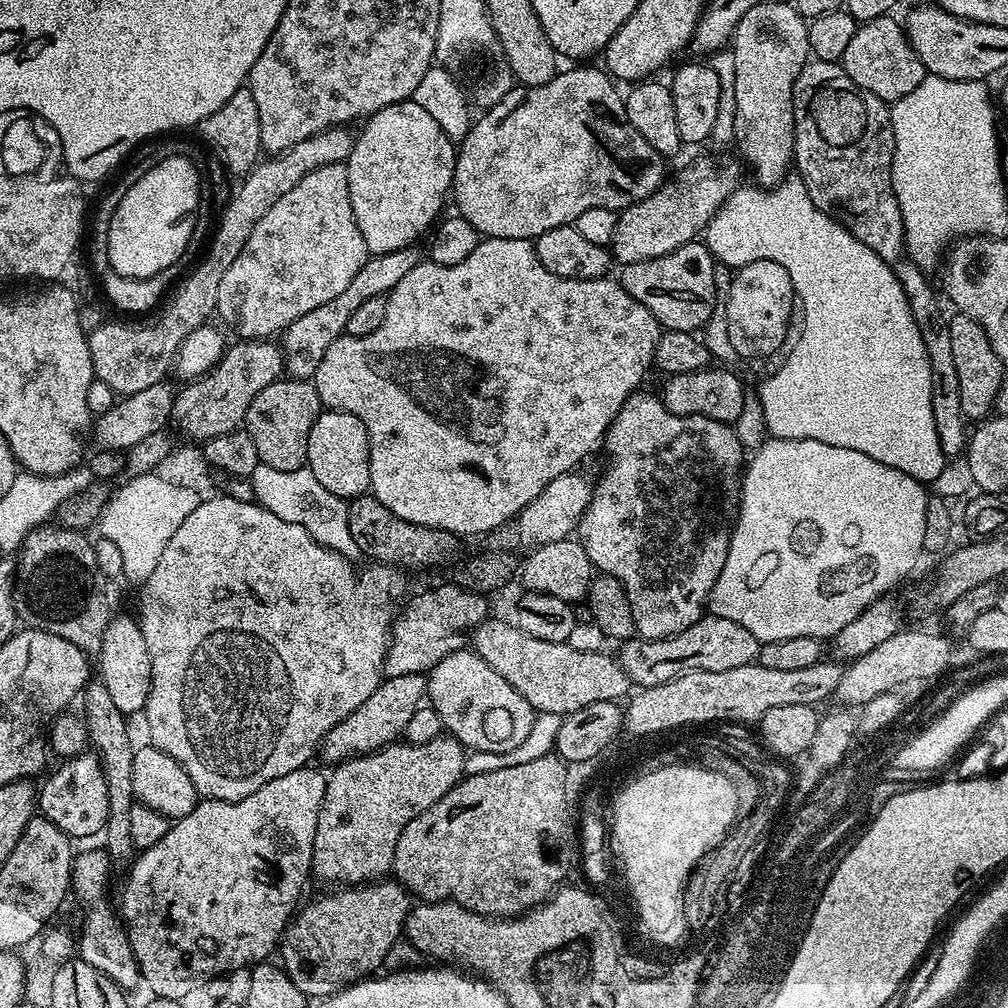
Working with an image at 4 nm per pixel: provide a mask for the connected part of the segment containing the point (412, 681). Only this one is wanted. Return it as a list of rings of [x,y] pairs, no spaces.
[[[425,673],[396,675],[387,677],[358,710],[348,715],[325,737],[321,745],[321,755],[330,761],[330,764],[340,763],[353,756],[374,752],[385,744],[397,741],[404,728],[411,722],[421,700],[427,695],[428,679]]]

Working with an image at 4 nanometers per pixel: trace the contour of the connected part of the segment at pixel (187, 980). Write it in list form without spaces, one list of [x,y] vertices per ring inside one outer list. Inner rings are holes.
[[[305,766],[290,774],[282,774],[282,778],[266,782],[266,786],[254,790],[254,794],[241,800],[201,799],[194,806],[194,810],[190,810],[190,814],[186,814],[169,827],[168,833],[161,840],[154,842],[154,846],[143,849],[137,855],[132,867],[123,877],[124,893],[120,896],[118,912],[123,919],[124,927],[128,930],[130,946],[136,955],[136,963],[140,965],[143,983],[149,984],[156,996],[178,1000],[197,981],[207,977],[222,976],[236,968],[247,968],[259,961],[267,961],[271,957],[271,952],[273,955],[277,951],[278,941],[301,903],[300,895],[304,892],[304,883],[307,882],[308,876],[310,880],[313,875],[312,847],[314,832],[318,830],[318,810],[326,790],[326,776],[323,771],[320,773],[318,769],[312,767]]]

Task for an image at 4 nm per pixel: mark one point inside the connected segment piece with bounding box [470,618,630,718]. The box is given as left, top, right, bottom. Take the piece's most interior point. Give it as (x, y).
(552, 676)

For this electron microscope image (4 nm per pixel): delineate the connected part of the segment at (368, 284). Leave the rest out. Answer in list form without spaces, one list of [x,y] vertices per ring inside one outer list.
[[[413,246],[394,250],[390,254],[369,255],[362,270],[354,274],[350,286],[346,286],[346,290],[338,294],[338,298],[330,298],[326,306],[318,306],[318,310],[310,310],[310,314],[302,314],[302,318],[298,318],[289,328],[285,328],[282,333],[282,347],[287,375],[294,380],[312,380],[326,350],[330,350],[330,342],[345,335],[344,327],[350,314],[354,314],[354,310],[362,306],[362,302],[367,302],[375,296],[384,296],[391,292],[394,286],[398,286],[398,282],[402,282],[402,278],[406,278],[406,274],[410,274],[410,270],[414,270],[414,266],[421,263],[422,252],[420,256],[418,249],[419,247]]]

